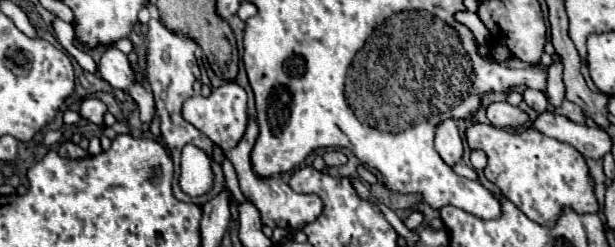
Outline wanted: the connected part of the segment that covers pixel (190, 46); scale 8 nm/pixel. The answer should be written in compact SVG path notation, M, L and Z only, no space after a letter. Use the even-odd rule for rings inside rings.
M150 19L146 25L146 79L150 83L150 91L154 95L154 103L156 103L156 115L160 117L160 129L162 129L162 137L164 143L168 145L168 149L172 151L172 159L174 159L174 189L176 189L176 197L182 201L194 201L198 205L204 205L204 201L208 199L188 199L184 193L178 191L178 177L180 177L180 151L186 143L192 143L200 149L204 149L208 155L212 155L212 141L202 135L194 125L190 125L188 121L182 119L182 103L194 95L194 81L200 79L200 69L196 63L196 49L198 43L186 35L178 35L174 31L170 31L168 27L164 27L162 21L158 19Z

